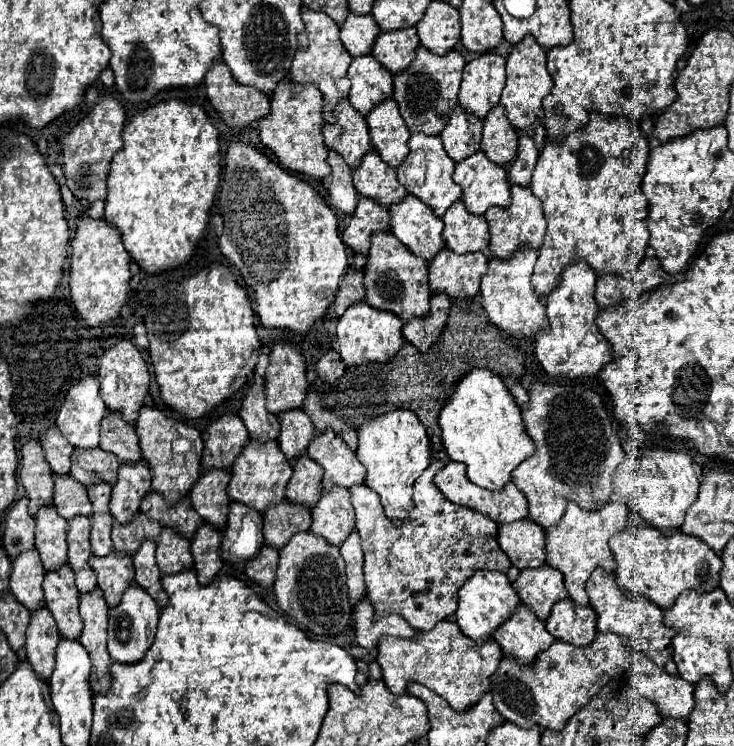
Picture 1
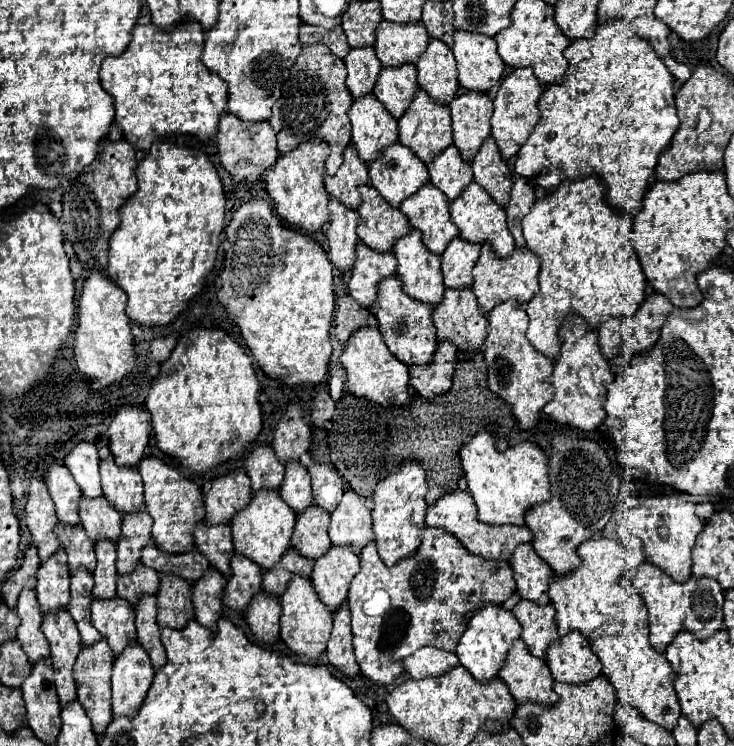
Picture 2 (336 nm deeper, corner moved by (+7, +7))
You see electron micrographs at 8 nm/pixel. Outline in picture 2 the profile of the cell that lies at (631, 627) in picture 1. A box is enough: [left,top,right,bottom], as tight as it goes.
[590,628,680,730]

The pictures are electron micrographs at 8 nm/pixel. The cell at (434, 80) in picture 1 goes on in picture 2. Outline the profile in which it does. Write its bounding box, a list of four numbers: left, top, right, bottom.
[398,90,452,164]

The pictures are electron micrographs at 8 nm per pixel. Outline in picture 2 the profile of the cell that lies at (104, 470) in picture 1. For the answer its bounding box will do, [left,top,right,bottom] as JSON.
[80,496,122,544]

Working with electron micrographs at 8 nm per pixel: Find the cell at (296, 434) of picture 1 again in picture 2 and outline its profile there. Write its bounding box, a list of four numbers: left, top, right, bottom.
[280,462,312,514]

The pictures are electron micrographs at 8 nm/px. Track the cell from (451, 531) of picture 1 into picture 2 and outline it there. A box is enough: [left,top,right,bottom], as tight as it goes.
[348,526,516,686]

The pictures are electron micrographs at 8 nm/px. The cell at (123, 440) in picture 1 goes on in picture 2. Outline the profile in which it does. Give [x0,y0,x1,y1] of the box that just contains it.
[100,456,142,514]

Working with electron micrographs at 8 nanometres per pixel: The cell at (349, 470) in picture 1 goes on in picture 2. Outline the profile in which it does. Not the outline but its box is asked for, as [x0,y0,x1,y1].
[328,490,374,554]

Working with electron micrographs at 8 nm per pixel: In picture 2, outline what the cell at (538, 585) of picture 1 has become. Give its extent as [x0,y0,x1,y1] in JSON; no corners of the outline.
[512,600,560,660]

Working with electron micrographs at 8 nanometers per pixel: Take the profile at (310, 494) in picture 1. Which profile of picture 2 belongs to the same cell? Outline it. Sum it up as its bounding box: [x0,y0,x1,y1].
[292,506,330,558]

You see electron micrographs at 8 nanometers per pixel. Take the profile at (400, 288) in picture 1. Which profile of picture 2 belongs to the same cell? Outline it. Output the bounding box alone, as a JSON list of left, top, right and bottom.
[376,276,438,366]

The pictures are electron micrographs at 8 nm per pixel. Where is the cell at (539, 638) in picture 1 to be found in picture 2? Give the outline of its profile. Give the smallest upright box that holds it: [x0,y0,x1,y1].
[498,638,558,706]

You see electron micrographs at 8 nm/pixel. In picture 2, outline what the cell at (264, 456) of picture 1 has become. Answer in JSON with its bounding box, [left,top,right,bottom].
[232,490,296,572]

